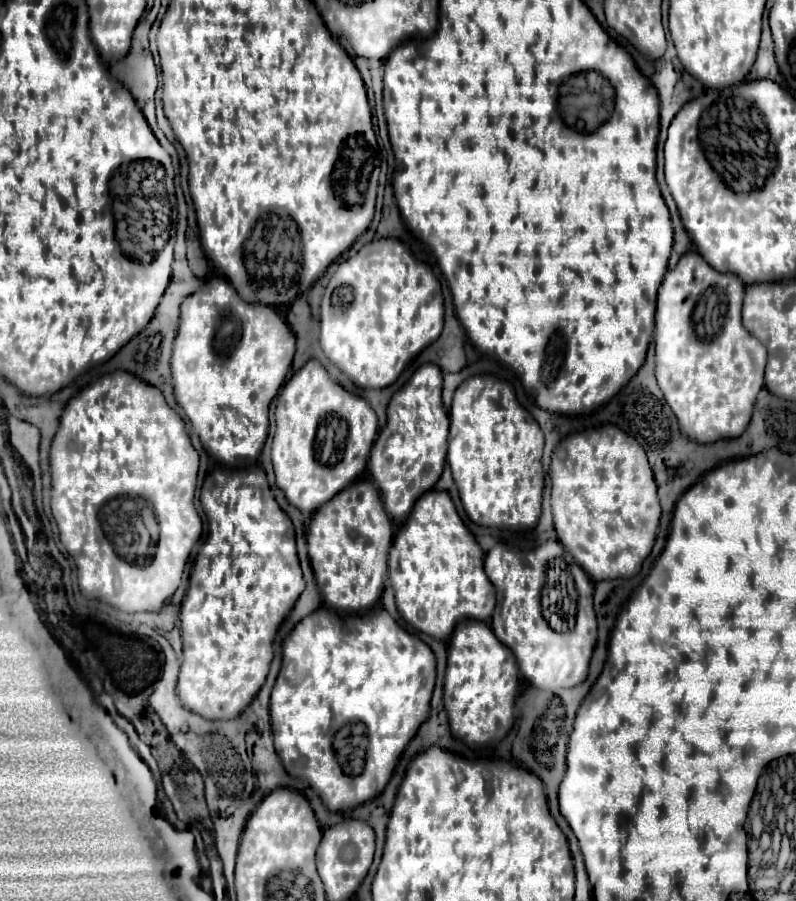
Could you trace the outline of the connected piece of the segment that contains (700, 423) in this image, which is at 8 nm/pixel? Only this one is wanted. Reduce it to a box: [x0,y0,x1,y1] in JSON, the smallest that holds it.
[654,251,766,443]

